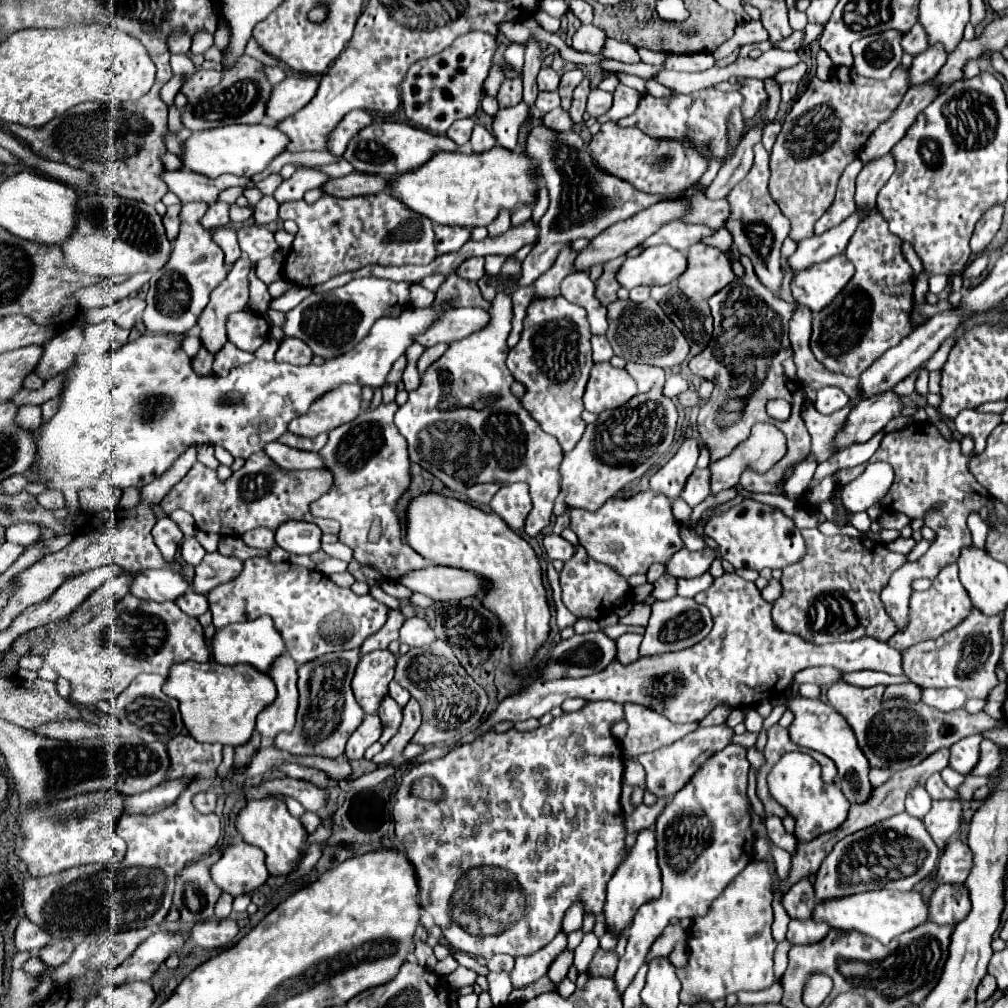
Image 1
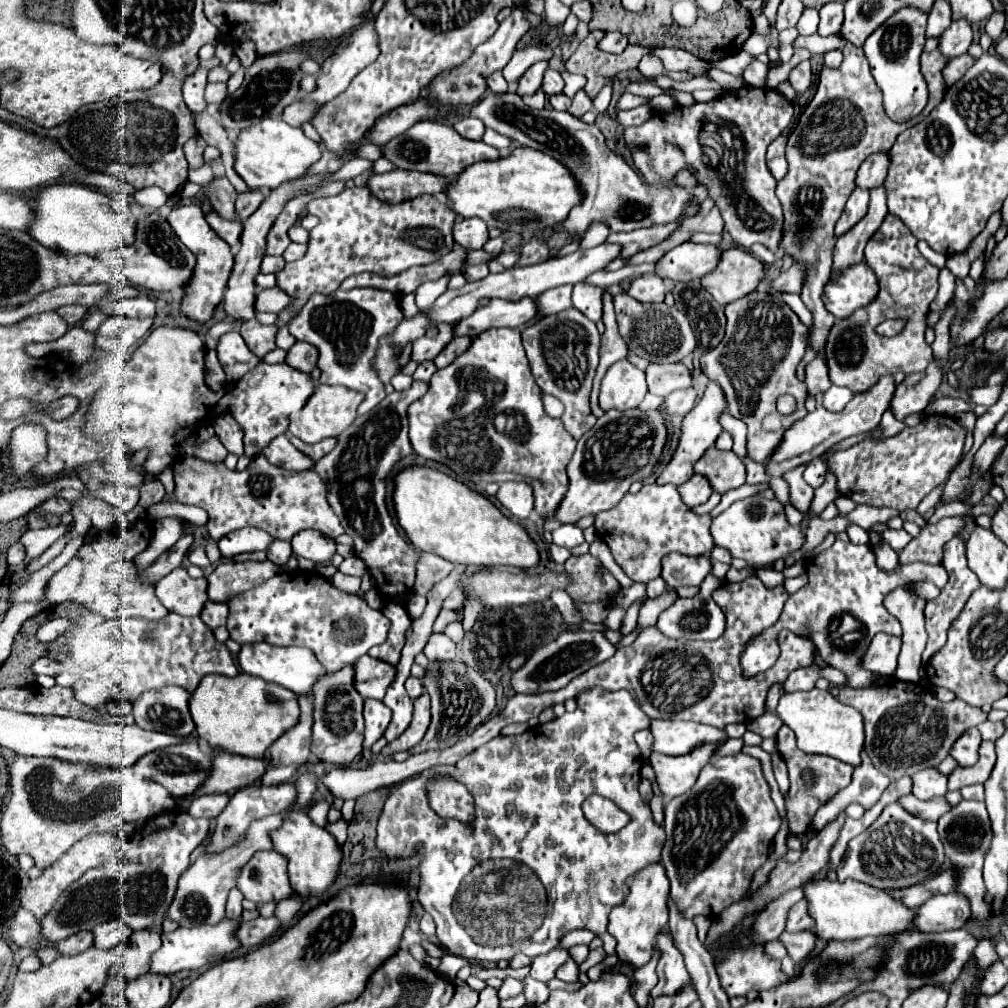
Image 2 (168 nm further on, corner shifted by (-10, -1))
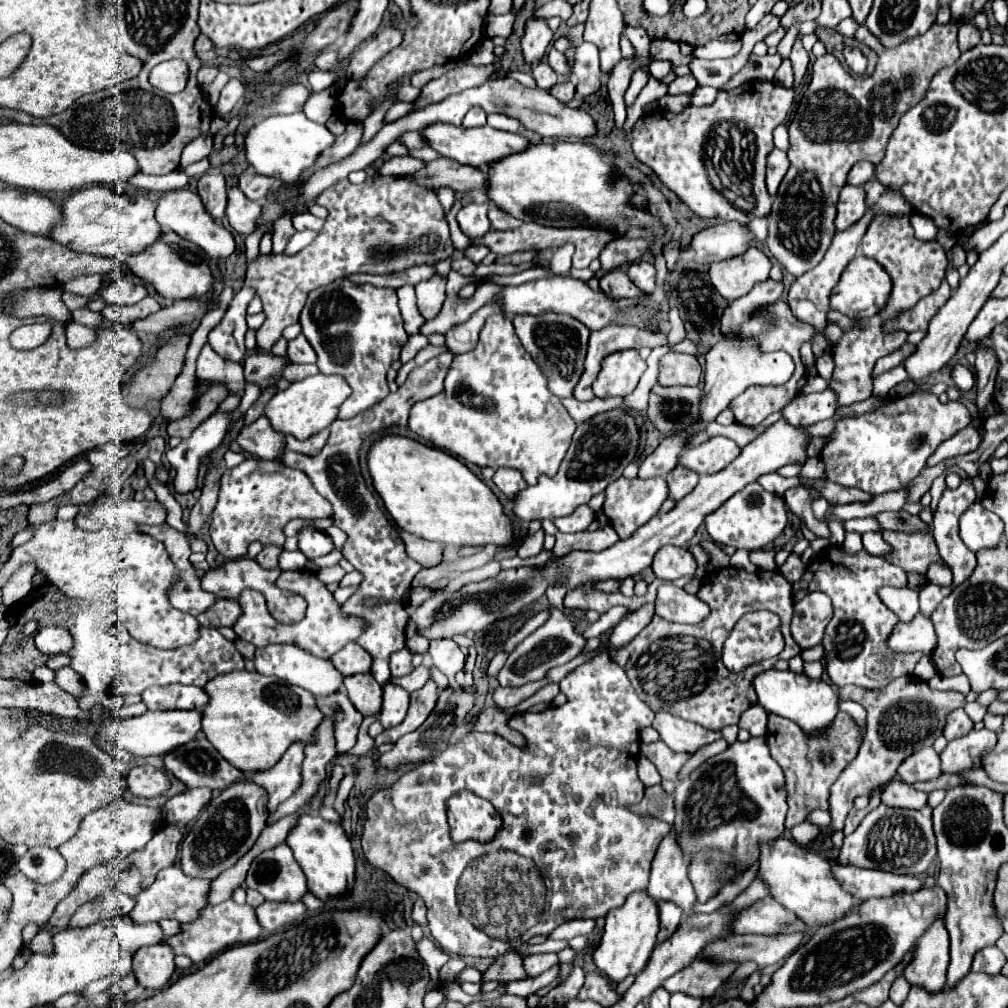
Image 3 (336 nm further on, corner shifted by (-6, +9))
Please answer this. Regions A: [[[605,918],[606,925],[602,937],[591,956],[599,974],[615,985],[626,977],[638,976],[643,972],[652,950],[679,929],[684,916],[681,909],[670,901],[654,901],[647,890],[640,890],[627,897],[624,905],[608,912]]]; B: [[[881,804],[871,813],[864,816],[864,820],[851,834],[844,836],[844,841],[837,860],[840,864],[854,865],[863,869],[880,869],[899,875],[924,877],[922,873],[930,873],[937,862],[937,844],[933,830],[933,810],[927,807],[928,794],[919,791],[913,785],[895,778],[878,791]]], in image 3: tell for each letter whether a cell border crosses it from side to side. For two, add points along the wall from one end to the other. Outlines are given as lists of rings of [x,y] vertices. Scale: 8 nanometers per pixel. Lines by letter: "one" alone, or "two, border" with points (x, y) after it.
A: two, border (657, 901), (658, 922), (657, 943)
B: two, border (881, 804), (912, 809), (926, 806)

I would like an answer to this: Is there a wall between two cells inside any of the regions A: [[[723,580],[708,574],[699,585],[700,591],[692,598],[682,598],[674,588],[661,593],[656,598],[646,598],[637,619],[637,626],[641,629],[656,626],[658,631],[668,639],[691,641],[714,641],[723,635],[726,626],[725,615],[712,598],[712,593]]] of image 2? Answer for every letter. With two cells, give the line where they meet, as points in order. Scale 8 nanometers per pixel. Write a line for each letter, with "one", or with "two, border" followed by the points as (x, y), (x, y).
A: two, border (679, 597), (658, 616), (655, 625)

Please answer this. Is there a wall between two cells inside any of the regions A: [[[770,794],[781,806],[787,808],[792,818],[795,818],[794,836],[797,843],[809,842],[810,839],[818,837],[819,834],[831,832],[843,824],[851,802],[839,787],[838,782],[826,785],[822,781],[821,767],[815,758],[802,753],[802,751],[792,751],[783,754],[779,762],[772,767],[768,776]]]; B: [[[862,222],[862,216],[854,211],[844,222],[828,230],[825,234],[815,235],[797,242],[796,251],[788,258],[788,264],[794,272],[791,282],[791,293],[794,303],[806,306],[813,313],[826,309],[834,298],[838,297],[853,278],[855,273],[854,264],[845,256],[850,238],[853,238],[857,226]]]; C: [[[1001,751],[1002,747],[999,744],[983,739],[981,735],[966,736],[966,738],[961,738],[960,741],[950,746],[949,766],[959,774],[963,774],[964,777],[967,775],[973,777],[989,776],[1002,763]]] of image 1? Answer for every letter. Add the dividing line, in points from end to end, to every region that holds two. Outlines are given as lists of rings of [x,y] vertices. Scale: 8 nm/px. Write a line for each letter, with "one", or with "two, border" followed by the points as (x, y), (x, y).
A: one
B: two, border (844, 254), (839, 253), (794, 273)
C: two, border (982, 738), (978, 745), (978, 759), (968, 772), (969, 774)

